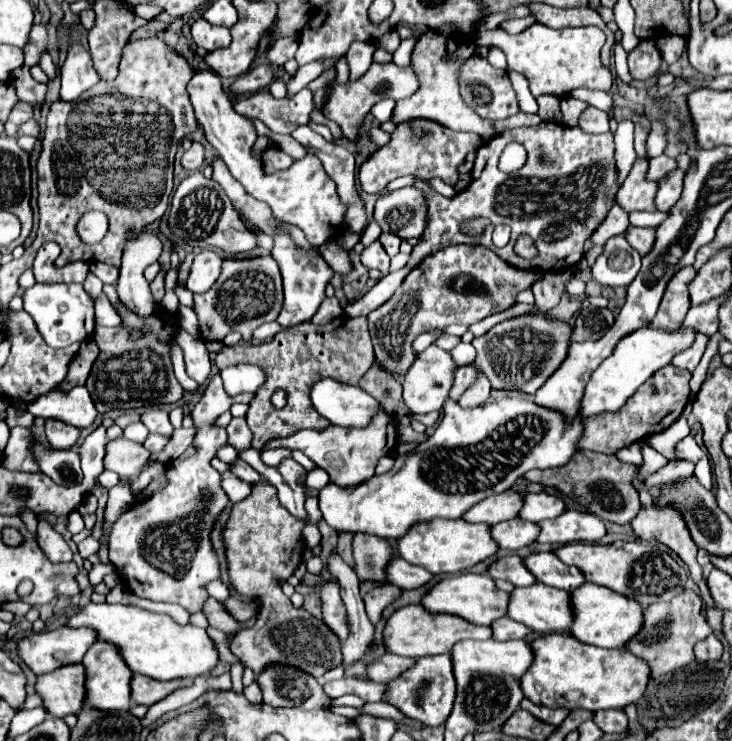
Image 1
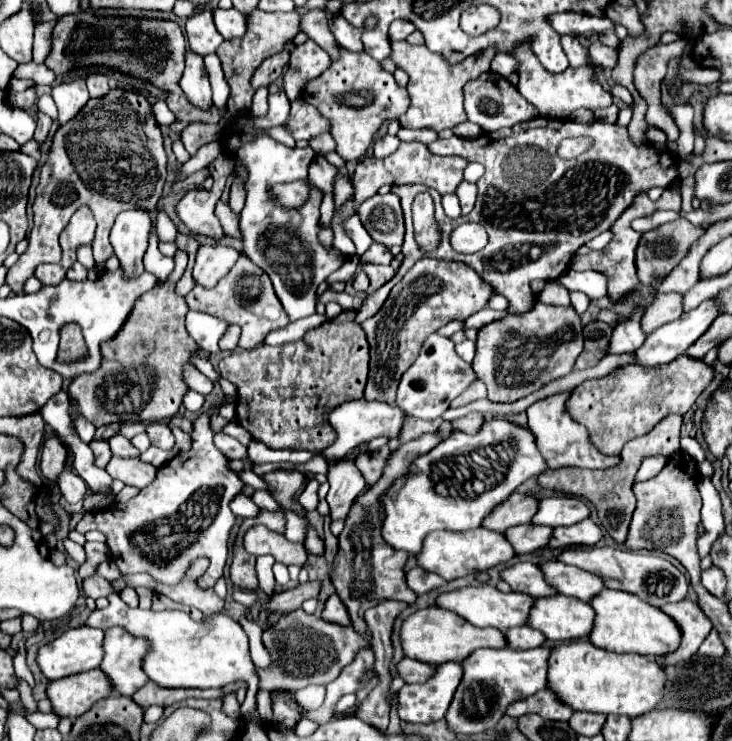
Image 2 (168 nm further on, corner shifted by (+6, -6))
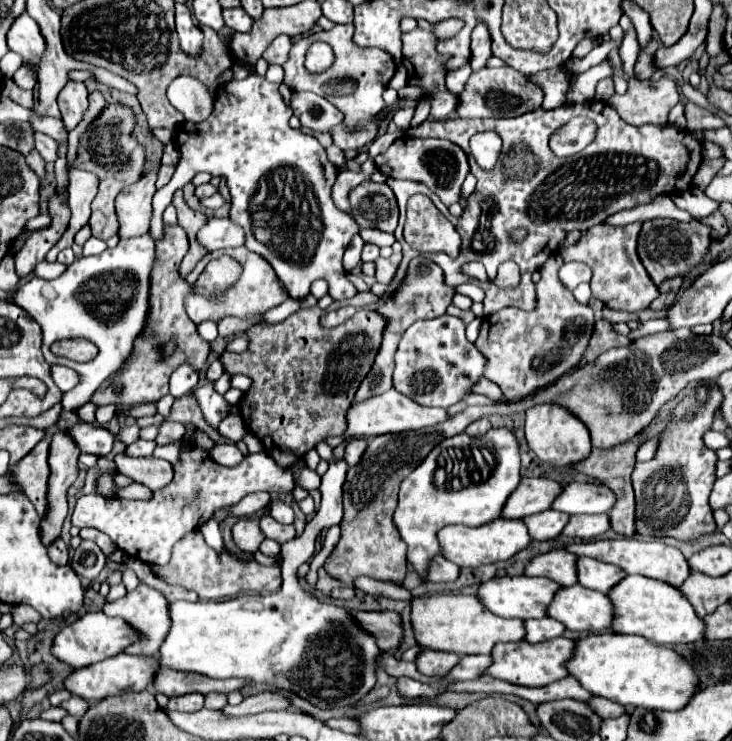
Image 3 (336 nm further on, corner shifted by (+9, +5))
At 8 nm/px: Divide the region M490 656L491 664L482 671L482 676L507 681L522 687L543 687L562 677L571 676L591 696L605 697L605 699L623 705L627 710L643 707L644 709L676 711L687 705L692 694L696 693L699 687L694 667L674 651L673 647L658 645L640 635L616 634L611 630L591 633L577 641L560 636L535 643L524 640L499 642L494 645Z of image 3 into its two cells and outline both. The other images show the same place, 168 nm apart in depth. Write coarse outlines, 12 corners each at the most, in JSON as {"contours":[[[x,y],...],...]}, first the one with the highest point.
{"contours":[[[611,630],[564,664],[591,696],[676,711],[696,693],[673,647]],[[574,641],[499,642],[482,676],[543,687],[568,676]]]}

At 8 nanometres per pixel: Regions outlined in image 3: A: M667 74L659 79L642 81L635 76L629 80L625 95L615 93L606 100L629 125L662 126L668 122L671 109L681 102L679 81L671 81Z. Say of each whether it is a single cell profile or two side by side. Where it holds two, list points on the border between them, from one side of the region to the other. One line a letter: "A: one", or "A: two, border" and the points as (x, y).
A: one

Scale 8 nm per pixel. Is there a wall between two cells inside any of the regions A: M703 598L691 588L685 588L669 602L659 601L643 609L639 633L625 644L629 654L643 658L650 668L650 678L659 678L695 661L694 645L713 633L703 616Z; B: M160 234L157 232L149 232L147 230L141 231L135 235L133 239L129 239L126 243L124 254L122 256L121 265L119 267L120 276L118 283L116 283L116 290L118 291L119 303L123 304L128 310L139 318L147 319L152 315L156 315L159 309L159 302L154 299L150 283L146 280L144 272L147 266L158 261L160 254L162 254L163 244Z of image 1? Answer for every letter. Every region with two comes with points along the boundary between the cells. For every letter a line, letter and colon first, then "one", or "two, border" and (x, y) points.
A: one
B: one

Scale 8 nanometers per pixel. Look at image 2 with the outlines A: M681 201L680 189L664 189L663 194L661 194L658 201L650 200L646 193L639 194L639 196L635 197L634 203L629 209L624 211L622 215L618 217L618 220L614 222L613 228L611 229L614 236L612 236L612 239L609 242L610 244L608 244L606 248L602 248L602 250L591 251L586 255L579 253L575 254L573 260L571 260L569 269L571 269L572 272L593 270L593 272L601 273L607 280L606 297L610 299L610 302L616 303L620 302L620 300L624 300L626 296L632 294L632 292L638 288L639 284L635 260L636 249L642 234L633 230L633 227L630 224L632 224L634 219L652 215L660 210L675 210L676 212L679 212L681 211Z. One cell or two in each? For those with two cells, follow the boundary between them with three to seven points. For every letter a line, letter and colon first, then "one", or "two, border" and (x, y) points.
A: one

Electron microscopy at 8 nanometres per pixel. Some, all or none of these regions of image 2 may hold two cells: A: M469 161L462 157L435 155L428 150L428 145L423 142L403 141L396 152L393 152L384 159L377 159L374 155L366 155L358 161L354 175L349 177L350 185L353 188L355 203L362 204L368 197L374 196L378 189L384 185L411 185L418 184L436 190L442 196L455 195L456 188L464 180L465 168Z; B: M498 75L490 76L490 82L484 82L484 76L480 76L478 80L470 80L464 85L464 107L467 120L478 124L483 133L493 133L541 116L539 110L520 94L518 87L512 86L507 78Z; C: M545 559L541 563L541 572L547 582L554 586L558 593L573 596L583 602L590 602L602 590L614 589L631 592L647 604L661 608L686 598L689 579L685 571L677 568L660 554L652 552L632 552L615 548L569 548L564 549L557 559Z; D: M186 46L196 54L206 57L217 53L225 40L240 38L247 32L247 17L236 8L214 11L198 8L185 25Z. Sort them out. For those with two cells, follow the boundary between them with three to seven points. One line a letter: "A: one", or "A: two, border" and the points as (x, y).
A: one
B: one
C: two, border (556, 559), (595, 573), (606, 588)
D: two, border (213, 11), (214, 26), (225, 39)

